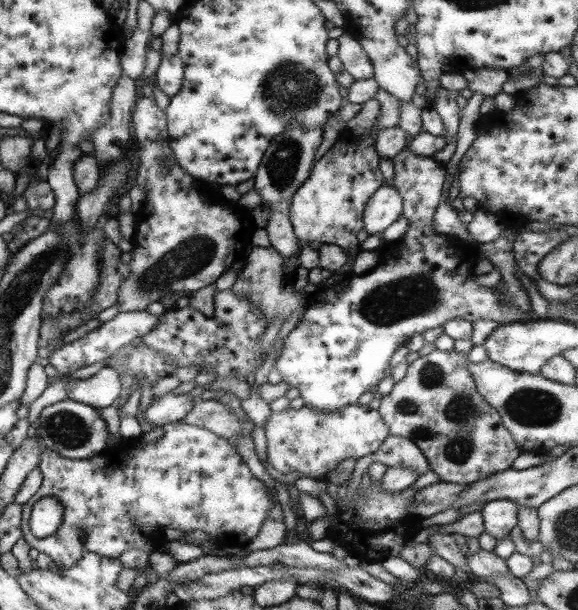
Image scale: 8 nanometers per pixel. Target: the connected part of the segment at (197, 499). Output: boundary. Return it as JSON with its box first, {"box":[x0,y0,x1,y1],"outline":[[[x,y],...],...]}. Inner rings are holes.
{"box":[21,420,272,569],"outline":[[[181,420],[173,423],[167,423],[167,425],[163,425],[161,429],[163,429],[163,434],[155,441],[143,443],[143,445],[139,443],[137,447],[130,450],[127,447],[127,443],[121,439],[121,441],[117,441],[115,444],[107,446],[102,452],[91,456],[89,459],[67,459],[63,456],[59,456],[57,452],[51,451],[43,446],[39,454],[39,461],[36,463],[36,467],[39,469],[39,473],[41,473],[40,485],[37,488],[37,491],[21,506],[21,537],[23,537],[23,539],[27,542],[27,545],[29,545],[31,549],[37,549],[39,553],[45,553],[45,555],[48,555],[56,563],[59,569],[69,569],[70,567],[73,567],[77,561],[82,558],[83,552],[95,553],[101,557],[109,558],[118,558],[129,548],[138,549],[143,553],[149,553],[151,550],[150,544],[151,546],[154,546],[159,542],[164,541],[162,531],[167,529],[167,527],[183,532],[198,529],[199,531],[202,531],[209,539],[219,541],[221,545],[230,545],[236,547],[237,549],[245,547],[250,539],[253,539],[255,534],[259,531],[260,523],[264,520],[268,509],[272,506],[272,501],[268,498],[268,493],[265,487],[262,486],[262,483],[258,479],[255,479],[255,476],[251,475],[246,463],[240,459],[237,450],[226,439],[223,439],[218,435],[213,435],[213,433],[207,431],[207,429],[203,427],[185,424]],[[51,495],[55,497],[55,499],[58,499],[59,503],[63,506],[62,522],[52,536],[37,539],[31,535],[28,526],[30,511],[33,504],[40,497],[49,497]]]}

